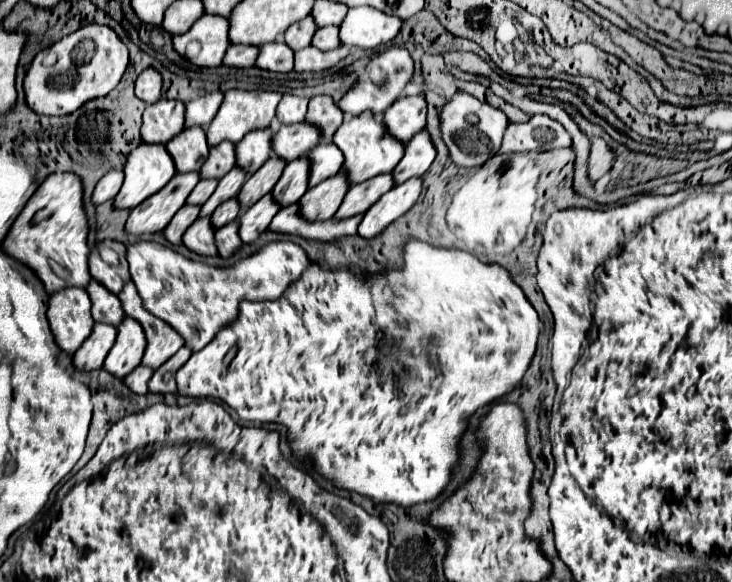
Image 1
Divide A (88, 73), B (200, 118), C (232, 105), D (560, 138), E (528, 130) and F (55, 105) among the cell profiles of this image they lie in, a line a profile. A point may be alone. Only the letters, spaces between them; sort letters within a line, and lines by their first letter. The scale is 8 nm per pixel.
A F
B
C
D E

